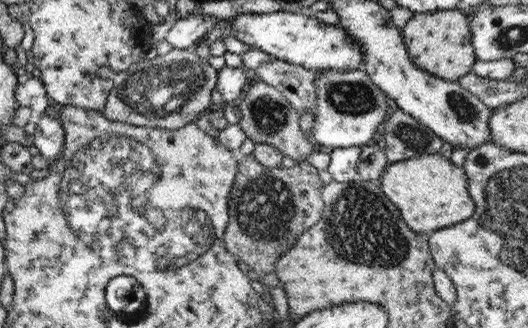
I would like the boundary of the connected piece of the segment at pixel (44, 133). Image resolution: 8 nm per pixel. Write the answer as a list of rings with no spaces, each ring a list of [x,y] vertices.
[[[39,115],[33,131],[33,147],[48,163],[57,158],[63,148],[63,128],[61,124],[47,115]]]

